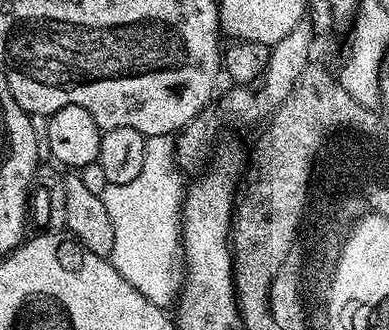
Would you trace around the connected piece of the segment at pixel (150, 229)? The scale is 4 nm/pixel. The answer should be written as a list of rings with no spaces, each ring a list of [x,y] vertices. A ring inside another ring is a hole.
[[[171,134],[152,135],[144,143],[144,167],[140,175],[132,179],[132,183],[123,185],[107,185],[101,195],[104,207],[108,207],[108,215],[112,219],[112,231],[116,239],[112,239],[112,251],[108,258],[114,270],[121,277],[128,279],[140,295],[144,295],[152,303],[166,307],[177,298],[182,288],[184,276],[184,258],[182,256],[182,198],[184,181],[179,176],[180,170],[174,155],[175,138]]]

